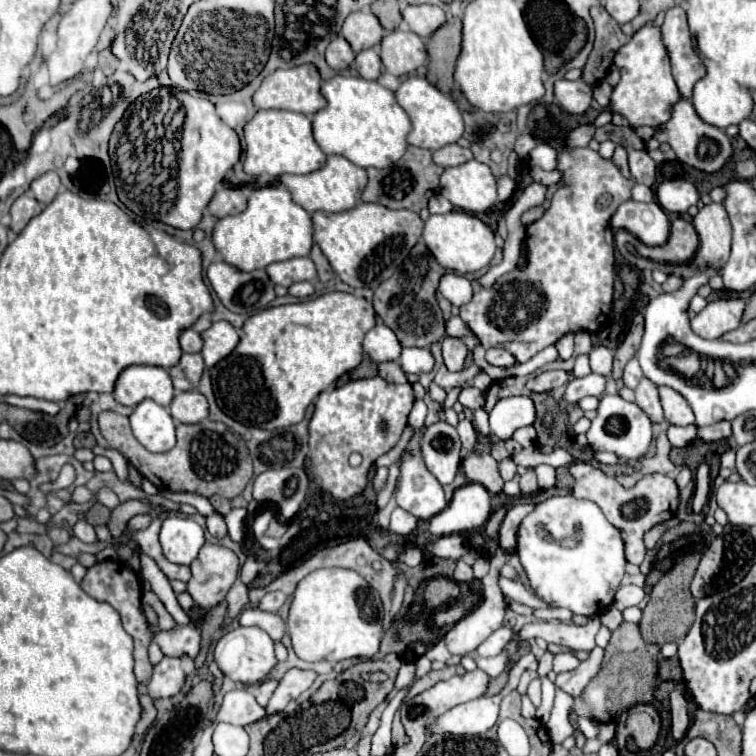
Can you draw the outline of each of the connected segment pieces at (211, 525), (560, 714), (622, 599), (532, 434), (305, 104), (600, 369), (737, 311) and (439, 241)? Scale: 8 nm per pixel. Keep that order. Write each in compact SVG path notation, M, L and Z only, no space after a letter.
M213 511L211 515L205 517L207 519L207 531L217 537L217 539L223 539L227 535L227 525L225 525L225 517L219 513L219 511Z
M559 691L551 709L551 717L547 721L547 733L551 743L563 743L569 735L573 735L573 725L569 723L569 711L573 707L573 697L565 691Z
M625 585L625 587L619 587L613 605L619 611L623 611L623 609L627 609L631 605L639 605L643 601L643 597L645 597L645 591L641 587L637 587L637 585Z
M529 425L526 427L522 427L515 431L513 434L514 439L517 439L522 446L527 446L528 444L533 443L534 440L534 447L537 441L537 433L533 425Z
M299 65L299 67L293 67L293 69L277 69L275 73L269 73L265 79L263 79L263 83L261 83L261 87L255 91L255 95L253 95L253 103L255 103L255 107L257 109L287 109L287 111L295 111L295 113L303 113L303 115L307 115L309 119L311 119L311 131L312 131L312 120L313 113L317 113L319 109L323 109L325 107L325 99L321 97L321 93L319 93L319 87L321 87L321 75L319 75L319 71L317 71L317 67L315 65Z
M599 345L593 347L589 353L589 363L591 363L591 371L599 373L599 375L611 375L611 363L613 363L613 351Z
M717 299L691 319L691 329L703 339L719 339L741 323L745 303L741 299Z
M451 211L451 213L445 213L445 215L431 215L425 221L423 239L429 247L429 251L441 263L441 267L445 267L449 271L455 271L459 275L475 273L479 269L487 267L497 250L493 231L481 219L477 219L475 215L465 213L465 211Z

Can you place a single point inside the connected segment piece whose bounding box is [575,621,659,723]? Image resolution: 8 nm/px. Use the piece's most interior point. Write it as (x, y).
(629, 675)

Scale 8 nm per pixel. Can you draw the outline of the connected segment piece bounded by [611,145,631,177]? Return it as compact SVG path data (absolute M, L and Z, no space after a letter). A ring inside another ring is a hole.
M617 145L617 147L615 147L615 153L613 153L611 161L613 161L613 163L615 163L615 167L623 173L623 177L631 177L629 167L627 167L627 151L625 151L621 145Z

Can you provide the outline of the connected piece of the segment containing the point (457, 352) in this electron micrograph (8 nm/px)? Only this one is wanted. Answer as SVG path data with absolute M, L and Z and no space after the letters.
M443 337L441 339L441 351L443 351L443 361L449 371L461 371L465 365L467 357L467 347L461 339L455 337Z

